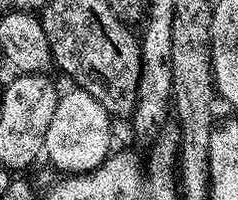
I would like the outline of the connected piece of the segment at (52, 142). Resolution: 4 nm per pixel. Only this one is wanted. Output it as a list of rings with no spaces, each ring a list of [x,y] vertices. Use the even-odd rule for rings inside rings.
[[[72,87],[71,92],[64,91],[57,102],[57,110],[53,114],[53,119],[49,121],[49,131],[45,134],[45,146],[43,147],[46,159],[51,159],[51,164],[55,168],[60,168],[63,174],[78,174],[80,172],[91,172],[97,166],[101,166],[107,161],[108,156],[113,151],[111,145],[111,124],[113,117],[85,90]]]

